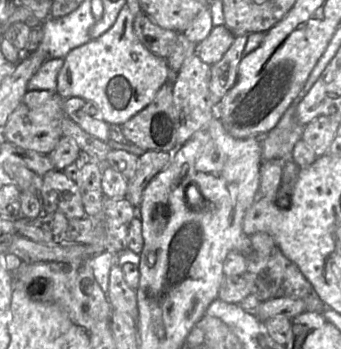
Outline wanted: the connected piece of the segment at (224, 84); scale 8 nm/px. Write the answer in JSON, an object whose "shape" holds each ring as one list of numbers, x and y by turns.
{"shape":[[248,34,236,36,222,59,210,67,209,98,213,106,222,100,237,81,247,37]]}

